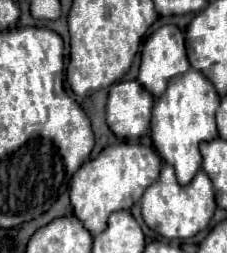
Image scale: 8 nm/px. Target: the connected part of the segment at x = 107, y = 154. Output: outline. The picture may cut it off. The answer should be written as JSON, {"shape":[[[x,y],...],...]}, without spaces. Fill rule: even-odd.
{"shape":[[[117,142],[107,146],[95,160],[87,160],[71,180],[71,206],[75,216],[93,234],[101,234],[107,226],[107,218],[113,212],[129,210],[141,200],[147,186],[159,178],[161,158],[151,146]]]}

